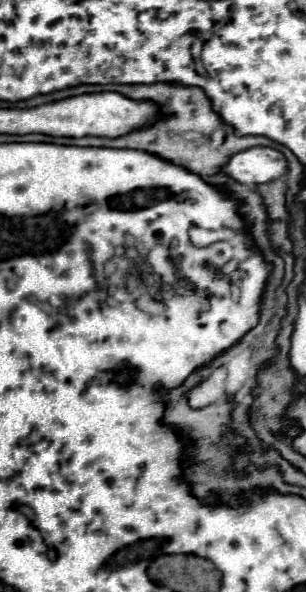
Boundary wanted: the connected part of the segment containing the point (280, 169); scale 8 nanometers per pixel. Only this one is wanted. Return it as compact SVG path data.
M252 147L236 153L224 171L240 183L268 183L288 173L288 161L272 147Z

